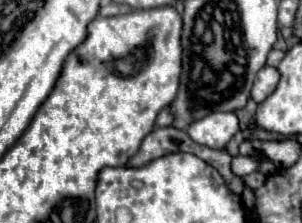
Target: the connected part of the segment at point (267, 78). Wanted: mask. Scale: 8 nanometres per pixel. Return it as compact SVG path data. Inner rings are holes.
M264 66L260 70L260 74L256 76L256 82L252 86L252 94L250 98L260 104L268 98L268 94L272 94L272 90L276 90L276 82L280 80L280 74L276 74L276 68L272 66Z

